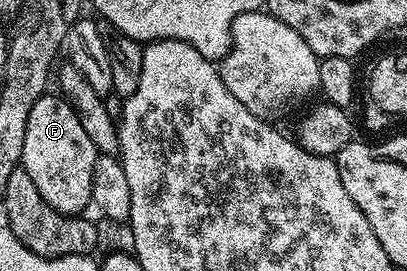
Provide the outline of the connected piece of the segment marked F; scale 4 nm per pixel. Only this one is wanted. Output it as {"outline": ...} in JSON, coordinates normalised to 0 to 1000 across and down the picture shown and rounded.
{"outline":[[[106,351],[79,380],[79,413],[69,424],[69,472],[59,498],[59,557],[52,620],[69,631],[88,705],[108,720],[108,749],[150,786],[192,793],[209,756],[226,742],[226,646],[246,576],[241,550],[216,513],[187,410],[150,351]]]}

